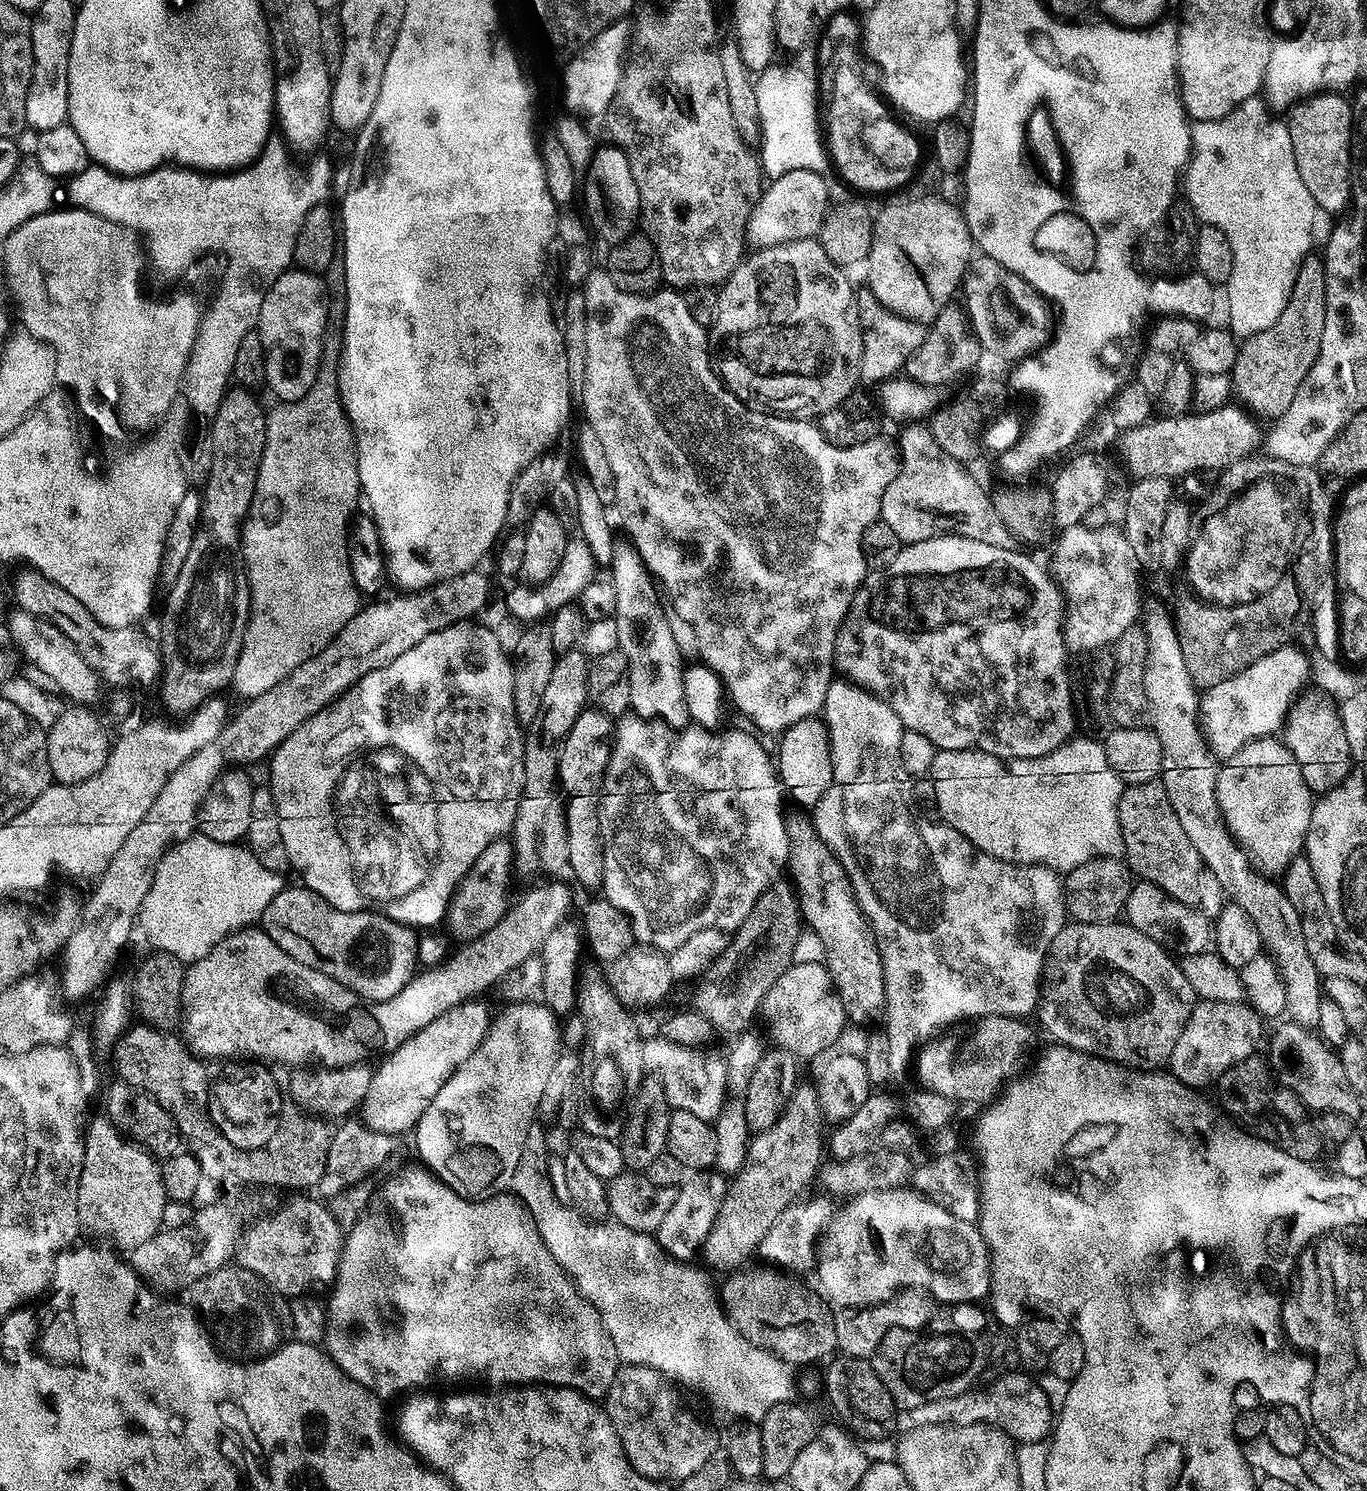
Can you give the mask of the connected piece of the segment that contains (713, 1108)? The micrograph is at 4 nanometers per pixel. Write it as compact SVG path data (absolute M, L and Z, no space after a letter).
M653 1038L642 1043L642 1062L649 1076L656 1076L666 1090L668 1107L673 1110L690 1110L697 1118L712 1122L719 1117L729 1099L728 1066L723 1055L703 1052L703 1047L682 1046L669 1040Z

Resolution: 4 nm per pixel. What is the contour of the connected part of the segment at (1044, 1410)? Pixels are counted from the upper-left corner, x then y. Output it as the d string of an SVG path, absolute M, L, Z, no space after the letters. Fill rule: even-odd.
M1023 1371L1006 1372L999 1377L1001 1380L997 1384L990 1385L985 1392L969 1390L957 1396L938 1398L922 1406L909 1408L906 1412L909 1420L907 1423L912 1426L991 1424L1020 1444L1043 1441L1054 1427L1054 1411L1037 1381L1032 1376L1030 1378L1024 1375L1028 1374Z

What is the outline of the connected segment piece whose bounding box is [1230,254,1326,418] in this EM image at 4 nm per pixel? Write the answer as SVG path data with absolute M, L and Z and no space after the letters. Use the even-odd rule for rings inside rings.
M1319 255L1305 256L1298 266L1296 280L1292 284L1292 293L1274 326L1266 326L1258 334L1247 337L1239 345L1236 361L1231 370L1232 386L1239 403L1250 409L1253 413L1275 418L1286 414L1290 410L1290 402L1294 402L1294 394L1298 394L1298 386L1310 374L1310 366L1320 353L1322 346L1322 330L1326 330L1326 282L1324 281L1324 262Z

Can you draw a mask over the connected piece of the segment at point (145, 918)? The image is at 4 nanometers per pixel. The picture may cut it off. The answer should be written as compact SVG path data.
M199 834L190 835L184 841L169 847L154 870L154 882L142 898L138 928L153 945L155 951L170 954L181 962L191 962L210 954L218 942L222 942L231 932L239 932L255 925L264 915L266 906L286 887L281 873L266 870L258 858L246 846L239 843L223 844Z

